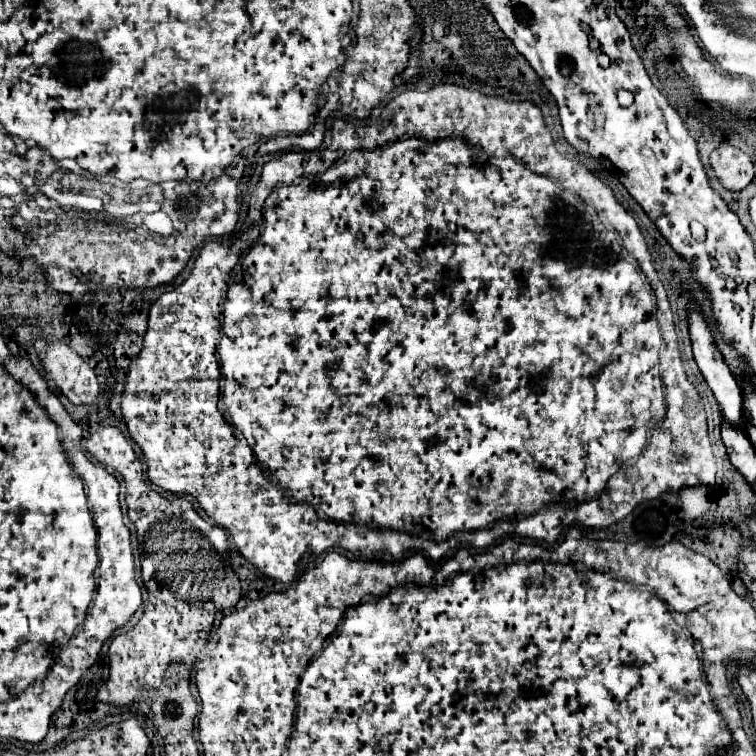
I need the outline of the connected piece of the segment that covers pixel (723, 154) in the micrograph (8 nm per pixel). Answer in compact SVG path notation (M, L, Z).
M721 144L709 156L711 168L719 178L721 186L727 190L743 190L753 180L753 162L751 158L735 146Z

